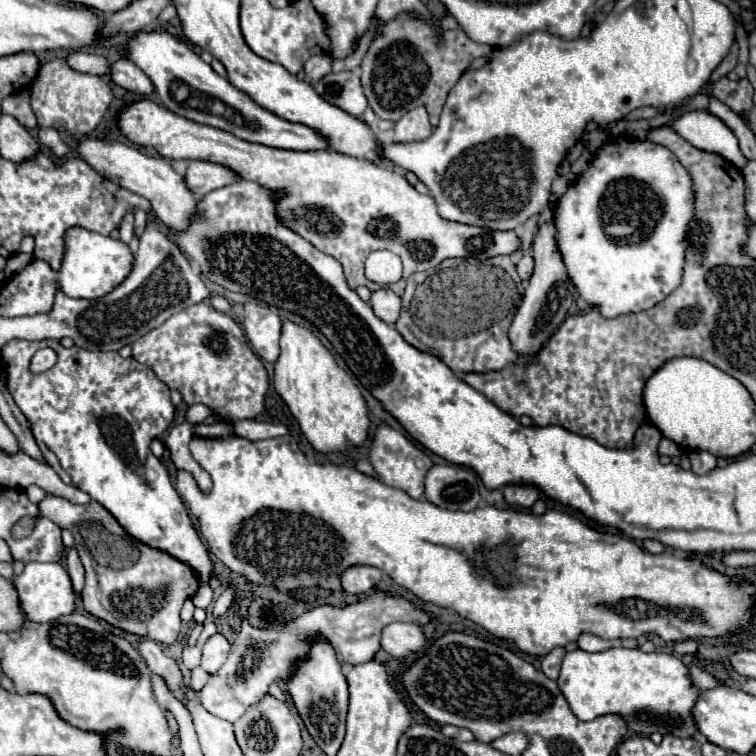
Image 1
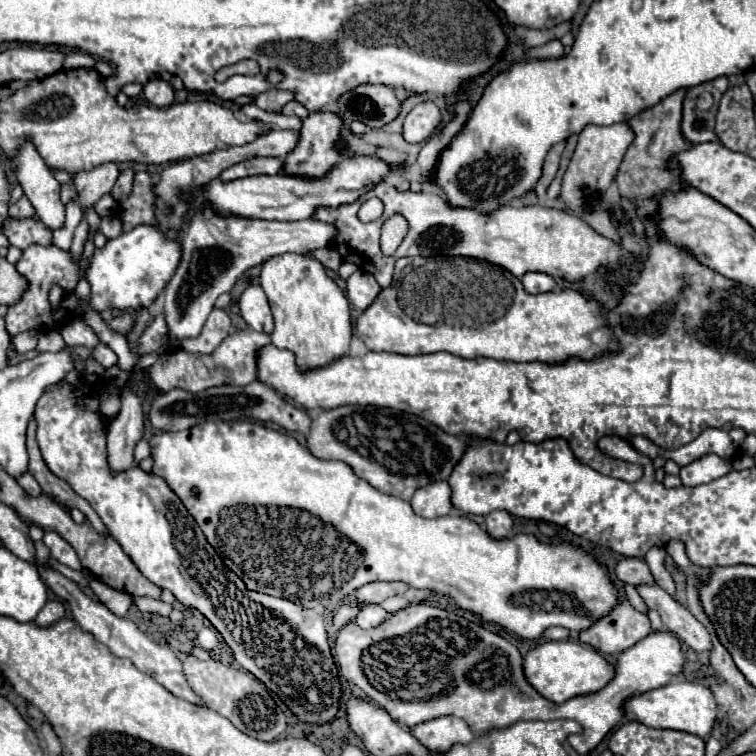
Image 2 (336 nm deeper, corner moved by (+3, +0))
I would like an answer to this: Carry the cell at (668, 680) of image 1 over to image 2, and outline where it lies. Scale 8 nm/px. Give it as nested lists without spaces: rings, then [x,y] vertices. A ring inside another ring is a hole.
[[[546,640],[532,648],[524,660],[522,660],[524,676],[526,680],[548,700],[552,702],[566,702],[574,696],[580,694],[590,694],[602,690],[608,682],[610,676],[614,676],[614,666],[602,658],[600,652],[594,648],[580,644],[580,642],[570,642],[570,640]]]

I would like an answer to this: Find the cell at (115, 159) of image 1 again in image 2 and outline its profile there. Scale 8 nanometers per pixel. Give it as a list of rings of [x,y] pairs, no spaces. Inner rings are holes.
[[[210,208],[194,214],[190,226],[182,238],[182,262],[166,286],[166,324],[168,324],[168,344],[174,340],[196,338],[214,302],[220,294],[230,292],[236,280],[250,268],[260,266],[270,256],[286,252],[310,252],[316,248],[326,248],[338,234],[334,224],[320,222],[316,218],[298,222],[270,222],[270,220],[242,220],[236,216],[222,218]]]

